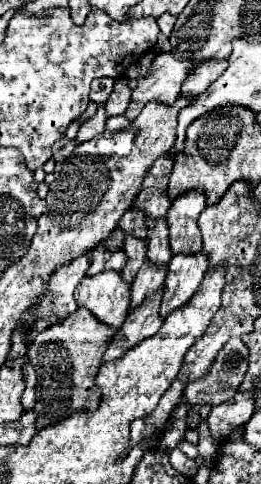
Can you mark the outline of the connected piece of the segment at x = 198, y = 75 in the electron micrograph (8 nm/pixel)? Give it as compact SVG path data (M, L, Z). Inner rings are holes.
M222 61L222 63L202 63L202 67L196 67L186 77L186 81L182 83L180 95L184 99L198 97L202 91L206 91L206 87L210 87L210 83L214 83L214 79L218 79L218 75L222 75L224 69L226 69L226 61Z

